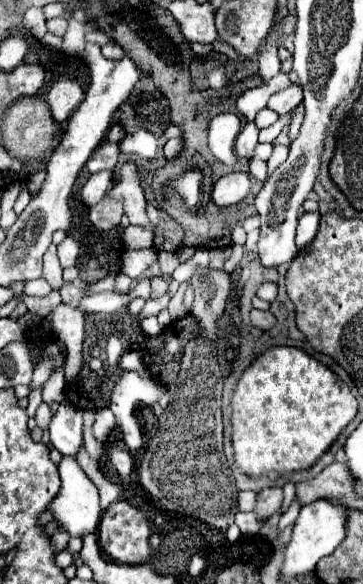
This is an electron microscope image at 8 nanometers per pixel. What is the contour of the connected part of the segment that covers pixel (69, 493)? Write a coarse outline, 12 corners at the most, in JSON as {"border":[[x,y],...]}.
{"border":[[76,459],[58,465],[62,489],[48,507],[70,535],[96,531],[98,489]]}

